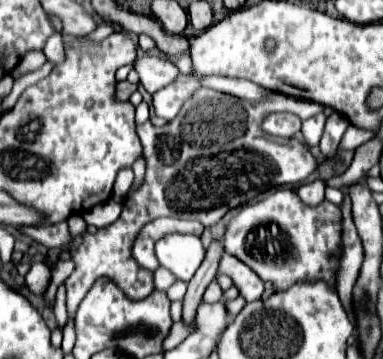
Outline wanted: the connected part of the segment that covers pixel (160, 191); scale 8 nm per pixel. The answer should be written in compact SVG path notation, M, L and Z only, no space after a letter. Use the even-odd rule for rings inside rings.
M198 88L194 98L186 100L180 114L162 128L150 122L140 124L138 136L146 158L144 182L122 202L122 214L116 222L100 228L96 234L85 231L82 244L70 250L76 268L66 278L68 314L76 314L78 304L98 276L110 276L132 300L142 300L154 290L154 272L138 268L132 256L134 236L138 236L142 226L150 220L170 216L214 226L228 210L238 208L272 186L304 182L318 166L306 144L300 140L286 140L280 144L260 128L268 114L295 114L297 107L299 100L282 93L275 92L260 102L250 102Z

